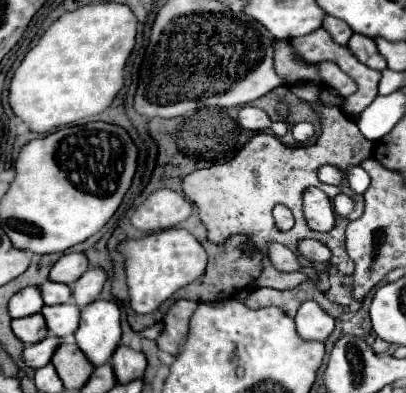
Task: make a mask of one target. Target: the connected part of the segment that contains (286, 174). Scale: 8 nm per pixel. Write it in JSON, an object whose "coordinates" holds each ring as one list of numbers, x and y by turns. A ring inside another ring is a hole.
{"coordinates":[[295,84,293,92,307,100,309,104,317,106,317,112,321,116,321,136,309,144,309,146,285,146,281,144,281,140,273,134,267,132,259,132,255,134,241,150,239,154,225,162,225,164,215,164,211,168,205,170,195,170,191,174,185,176,183,180,183,194,195,202,197,206,197,214,201,218,201,222,207,226,209,230,209,240,211,242,223,242,233,234,245,234,249,236,249,240,253,244,257,244,259,250,263,250,263,274,261,278,254,284,256,288,271,287,277,290,291,290,295,286,299,286,301,282,305,282,307,276,302,272,279,272,267,258,267,248,271,242,281,242,283,246,291,248,292,251,297,250,299,240,303,238,311,238,315,234,319,234,319,242,325,244,331,250,331,264,335,264,339,268,339,272,343,274,351,274,353,272,353,260,347,256,345,250,345,228,349,222,357,220,363,214,365,202,363,196,357,192,351,192,349,186,327,186,323,182,319,182,317,178,317,168,331,162,335,166,339,166,341,170,347,170,349,166,359,166,363,162,363,158,371,158,373,154,373,142,367,140,357,124,353,120,349,120,337,106,321,106,317,102,319,98,319,86,315,84],[309,186,317,186,321,188,331,200,339,194,339,192,347,192,353,200,355,200,355,210,347,216,347,218,337,218,337,226,329,232,329,234,321,234,321,232,313,232,309,230,305,218,303,218,303,192],[275,204,283,204,287,208,291,208,293,216,295,216,295,226,287,232,277,230,275,220,273,220,273,206]]}

